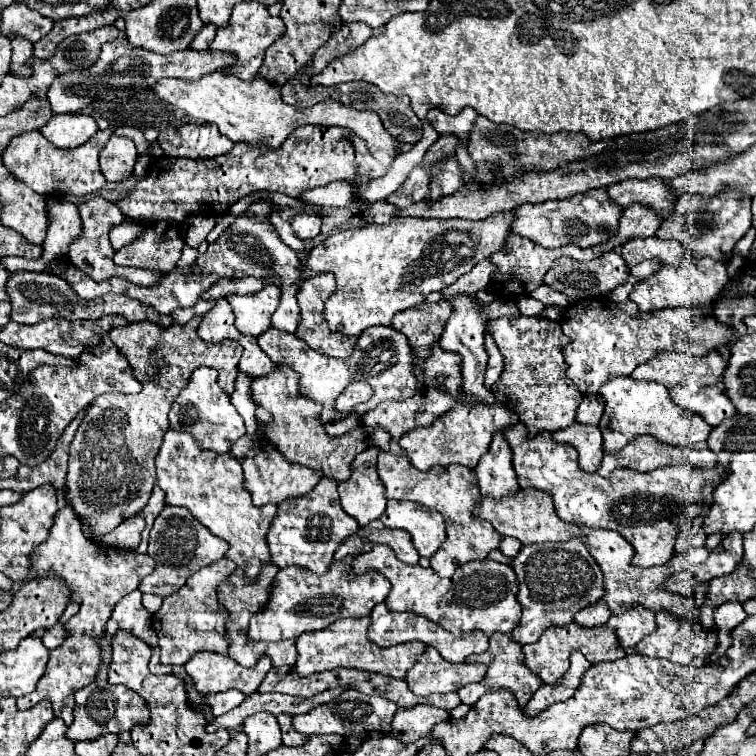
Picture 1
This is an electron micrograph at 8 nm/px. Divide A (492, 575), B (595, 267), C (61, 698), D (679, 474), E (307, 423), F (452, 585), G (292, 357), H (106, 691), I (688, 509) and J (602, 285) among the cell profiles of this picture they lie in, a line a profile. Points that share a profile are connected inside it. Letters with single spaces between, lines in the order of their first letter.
A F
B J
C
D I
E
G
H

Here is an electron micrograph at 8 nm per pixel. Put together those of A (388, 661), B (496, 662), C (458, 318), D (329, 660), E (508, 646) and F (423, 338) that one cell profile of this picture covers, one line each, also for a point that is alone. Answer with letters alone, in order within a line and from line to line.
A D
B E
C
F

